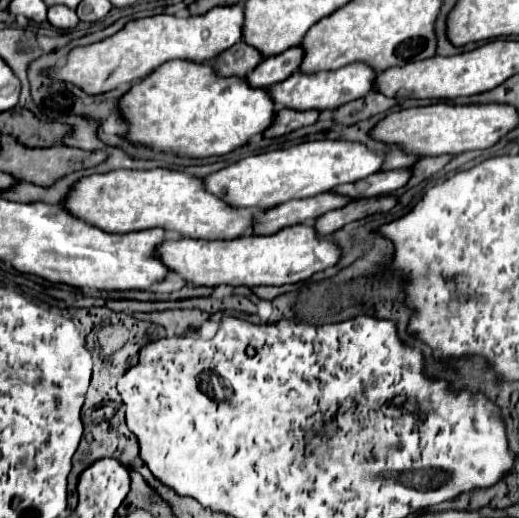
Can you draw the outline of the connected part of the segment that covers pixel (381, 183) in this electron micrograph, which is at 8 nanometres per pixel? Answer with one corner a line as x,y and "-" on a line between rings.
400,168
400,170
388,170
388,172
376,172
370,178
364,178
362,182
336,186
334,190
340,194
346,194
350,198
372,198
390,194
402,186
408,184
412,176
412,168

